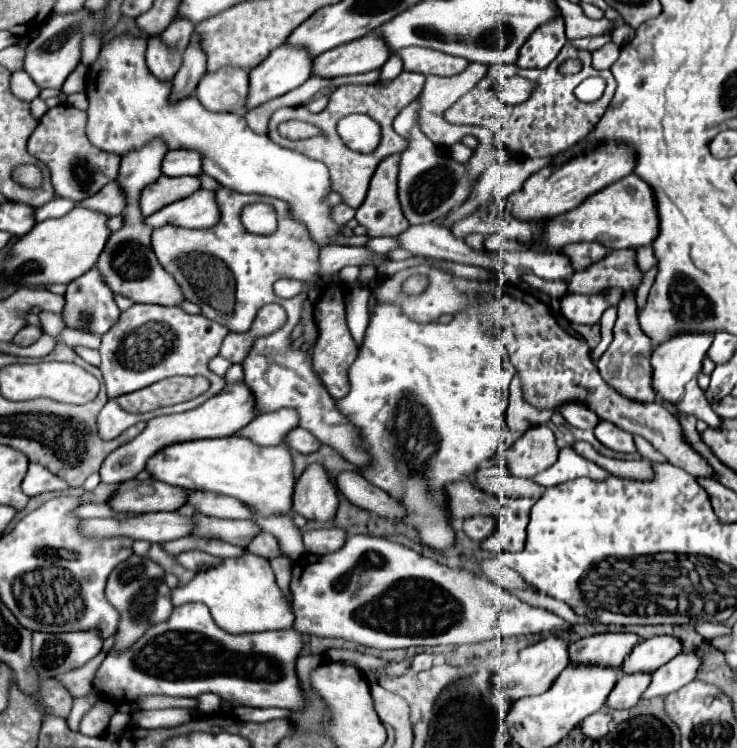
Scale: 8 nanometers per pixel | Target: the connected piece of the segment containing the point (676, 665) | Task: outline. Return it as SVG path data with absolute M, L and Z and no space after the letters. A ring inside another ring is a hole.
M690 651L690 653L680 653L674 659L670 659L666 665L656 669L652 673L652 683L644 693L644 699L652 697L666 697L672 691L678 691L692 679L696 679L696 673L702 665L702 655Z

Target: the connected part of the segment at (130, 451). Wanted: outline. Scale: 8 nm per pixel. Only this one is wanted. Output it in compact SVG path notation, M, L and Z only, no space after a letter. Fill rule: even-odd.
M244 381L238 383L228 383L218 395L210 397L204 401L200 407L178 413L178 415L166 415L166 417L154 417L146 423L146 429L132 439L130 443L122 445L120 449L112 451L102 467L100 467L100 477L102 483L122 483L128 479L134 479L146 465L146 461L152 457L152 453L160 451L166 445L172 443L182 443L182 441L194 441L194 439L212 439L212 437L228 437L236 435L240 429L244 429L252 419L256 417L256 399L250 391L250 387Z

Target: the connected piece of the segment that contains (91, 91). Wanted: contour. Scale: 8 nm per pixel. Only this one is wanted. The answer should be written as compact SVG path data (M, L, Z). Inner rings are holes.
M120 35L102 47L100 57L90 67L86 85L90 101L86 135L92 145L108 153L126 155L144 147L150 139L160 137L170 149L196 149L204 155L202 171L214 177L222 187L238 193L270 195L288 203L292 219L308 229L318 249L330 245L332 237L342 235L342 227L334 223L332 207L326 203L326 197L332 193L332 183L324 163L278 147L268 135L250 131L246 119L238 113L206 111L196 95L170 103L170 83L154 79L146 67L144 53L146 41L142 37Z

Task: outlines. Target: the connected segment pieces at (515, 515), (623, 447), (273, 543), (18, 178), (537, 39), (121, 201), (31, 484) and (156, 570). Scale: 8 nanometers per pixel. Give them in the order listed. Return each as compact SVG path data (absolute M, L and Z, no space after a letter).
M534 497L502 499L502 511L496 517L496 531L486 537L480 547L488 549L490 553L518 551L518 547L522 547L526 541L526 523L534 503Z
M600 421L598 427L594 429L594 435L602 445L606 445L612 451L620 451L620 453L634 453L636 451L632 435L622 431L620 427L616 427L610 421Z
M258 533L258 535L250 541L248 549L250 549L252 553L256 553L256 555L266 557L266 559L272 559L272 557L282 555L282 551L280 551L280 547L278 547L278 541L276 541L270 533Z
M18 165L12 171L12 179L28 189L36 189L42 185L42 171L36 165Z
M558 13L554 19L546 21L538 31L521 47L518 55L518 67L522 69L544 69L564 47L564 17Z
M110 181L96 195L92 195L90 199L80 201L78 205L80 207L90 207L90 209L106 213L106 215L122 215L124 207L126 207L126 195L124 195L120 183Z
M30 463L22 489L26 495L34 497L34 495L40 495L46 491L64 491L64 489L68 489L68 483L64 479L60 479L58 475L54 475L52 471L48 471L44 465Z
M130 555L126 561L118 563L116 569L108 577L106 593L108 601L120 611L120 627L118 627L118 649L126 649L130 643L138 641L148 627L154 623L164 621L170 617L172 603L170 603L170 587L166 585L164 579L164 569L150 557L140 557L140 555Z

